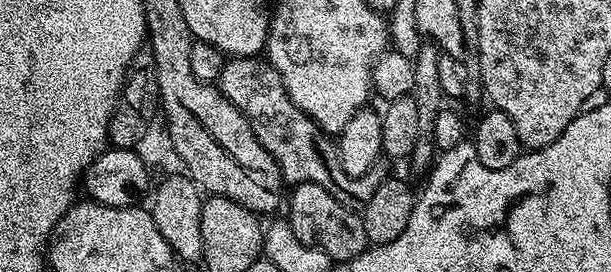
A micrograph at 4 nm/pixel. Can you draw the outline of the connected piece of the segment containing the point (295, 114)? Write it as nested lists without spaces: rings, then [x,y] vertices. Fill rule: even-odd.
[[[260,56],[229,57],[221,68],[219,88],[221,94],[249,120],[249,126],[255,131],[259,143],[263,143],[263,147],[275,159],[281,172],[282,182],[290,186],[299,183],[319,183],[319,187],[331,191],[331,195],[335,195],[335,199],[339,199],[339,203],[343,203],[348,209],[360,210],[362,208],[363,202],[369,197],[371,183],[365,182],[362,177],[347,175],[347,171],[343,171],[340,160],[335,156],[334,142],[332,145],[329,142],[332,140],[327,134],[302,109],[295,107],[295,103],[283,87],[283,79],[279,71],[275,71],[268,60]]]

